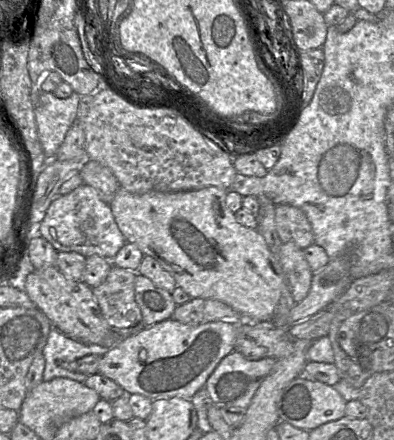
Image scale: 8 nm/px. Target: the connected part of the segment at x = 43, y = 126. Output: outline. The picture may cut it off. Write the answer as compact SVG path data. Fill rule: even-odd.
M43 92L40 94L34 112L39 139L47 160L55 159L56 153L64 141L68 130L75 123L80 99L81 96L75 92L66 99L57 98L53 92Z

